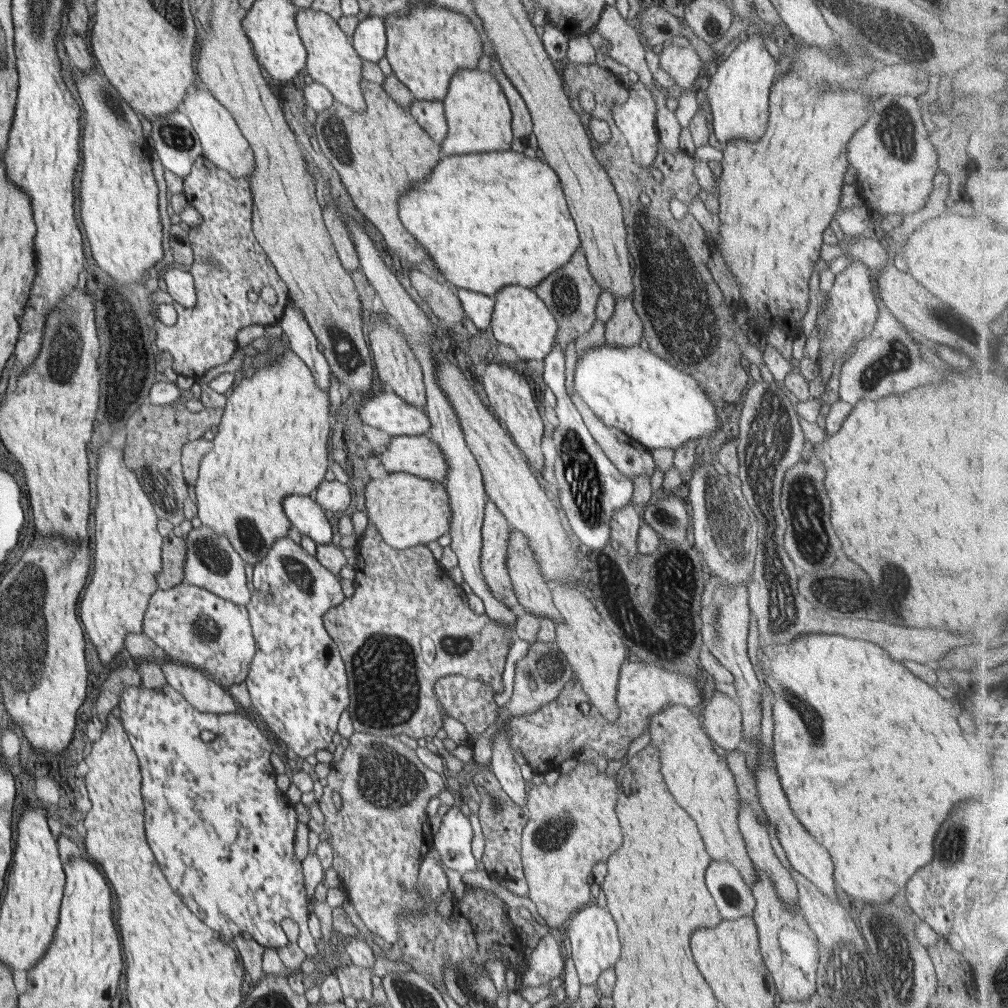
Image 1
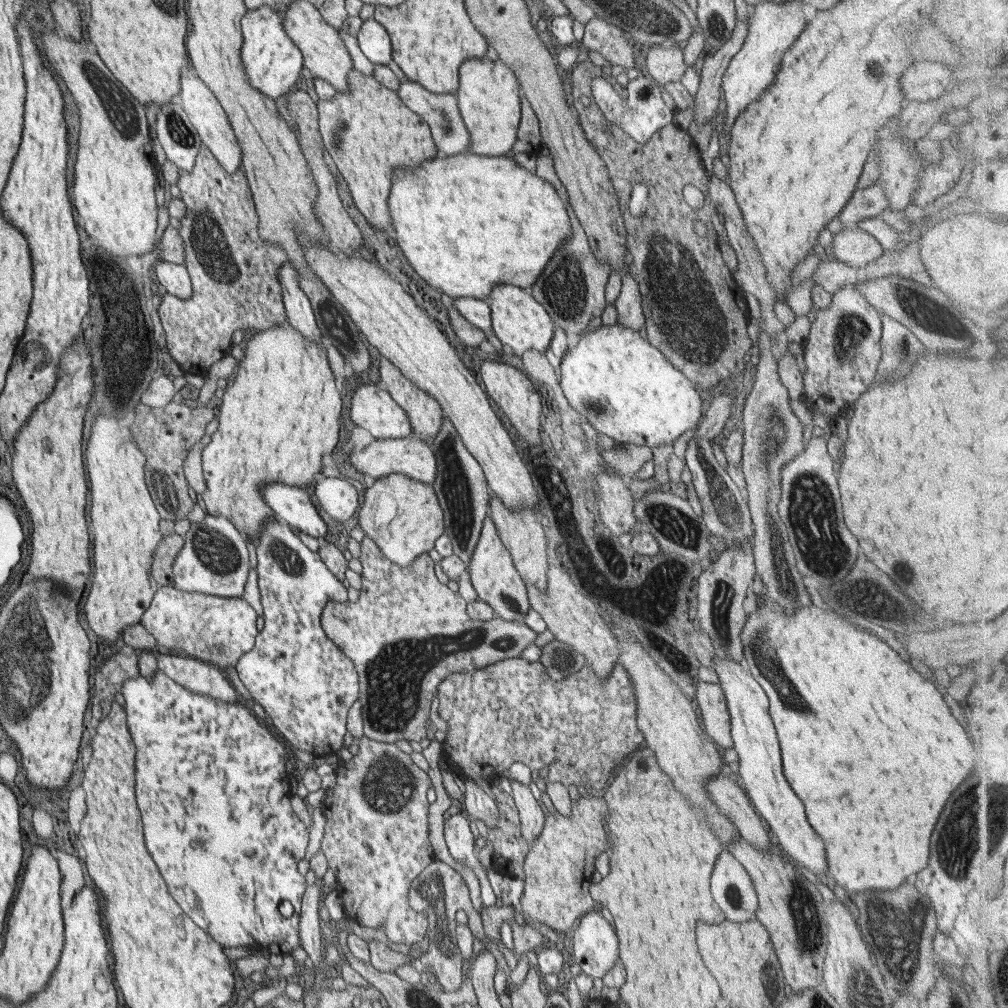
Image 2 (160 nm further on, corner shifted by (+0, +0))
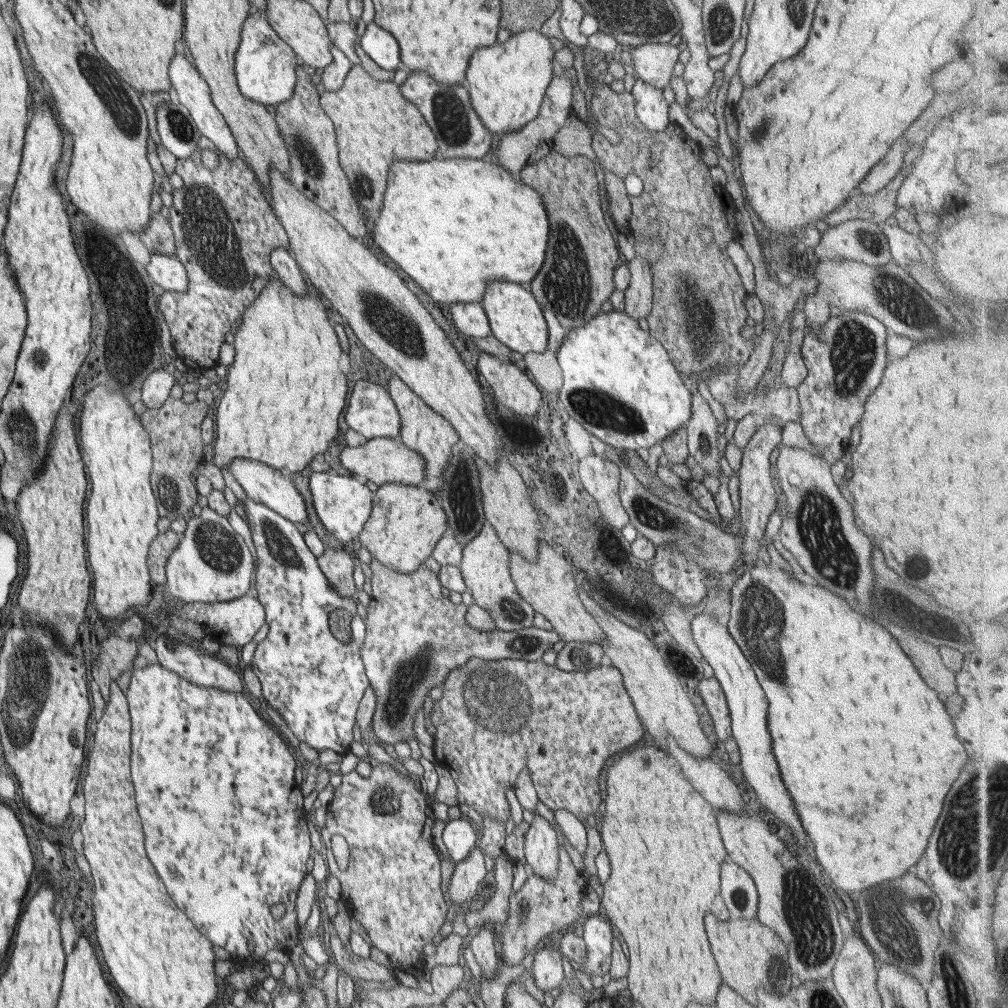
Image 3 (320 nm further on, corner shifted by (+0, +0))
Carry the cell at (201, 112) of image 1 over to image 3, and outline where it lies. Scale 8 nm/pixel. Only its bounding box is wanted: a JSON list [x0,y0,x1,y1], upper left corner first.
[169,49,240,160]

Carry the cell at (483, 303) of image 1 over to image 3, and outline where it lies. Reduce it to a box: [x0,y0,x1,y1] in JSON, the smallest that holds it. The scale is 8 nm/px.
[450,302,491,338]

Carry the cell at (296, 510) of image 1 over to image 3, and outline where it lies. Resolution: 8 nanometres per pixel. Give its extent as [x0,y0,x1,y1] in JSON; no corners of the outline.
[229,458,309,522]

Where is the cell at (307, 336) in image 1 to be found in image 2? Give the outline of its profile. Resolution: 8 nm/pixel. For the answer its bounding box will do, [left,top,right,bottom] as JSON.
[279,263,321,343]

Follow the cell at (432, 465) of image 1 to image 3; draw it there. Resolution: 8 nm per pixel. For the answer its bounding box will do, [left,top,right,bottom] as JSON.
[340,438,425,486]

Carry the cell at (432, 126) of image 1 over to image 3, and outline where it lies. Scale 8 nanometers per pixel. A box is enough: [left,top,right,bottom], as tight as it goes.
[399,71,493,159]

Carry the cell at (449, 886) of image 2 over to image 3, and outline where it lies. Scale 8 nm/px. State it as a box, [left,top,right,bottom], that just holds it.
[448,846,486,909]

